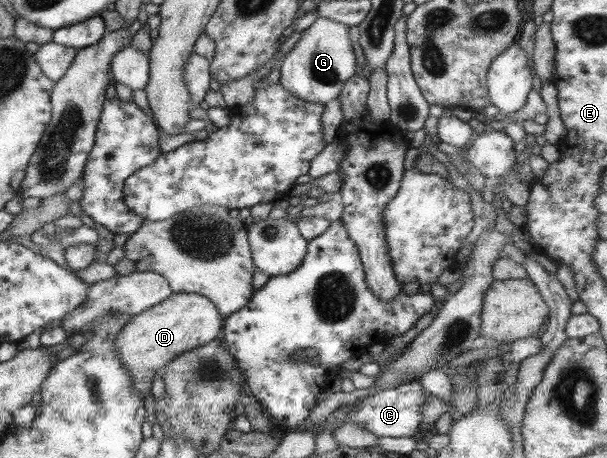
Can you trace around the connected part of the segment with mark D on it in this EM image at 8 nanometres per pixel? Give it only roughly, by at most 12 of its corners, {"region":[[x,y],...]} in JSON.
{"region":[[172,293],[114,338],[145,400],[168,361],[220,338],[208,297]]}

